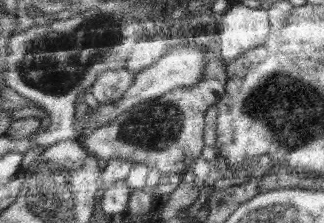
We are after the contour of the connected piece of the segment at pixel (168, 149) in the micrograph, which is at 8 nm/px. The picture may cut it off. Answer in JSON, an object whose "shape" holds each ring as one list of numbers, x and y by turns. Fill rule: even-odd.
{"shape":[[206,51,206,73,200,83,178,87,154,100,139,103,105,126,97,127,79,143,104,161,129,158,149,168,156,167,162,177,170,177,172,172,181,175,191,169,204,149,205,113,224,95,226,82,224,61,212,51]]}

